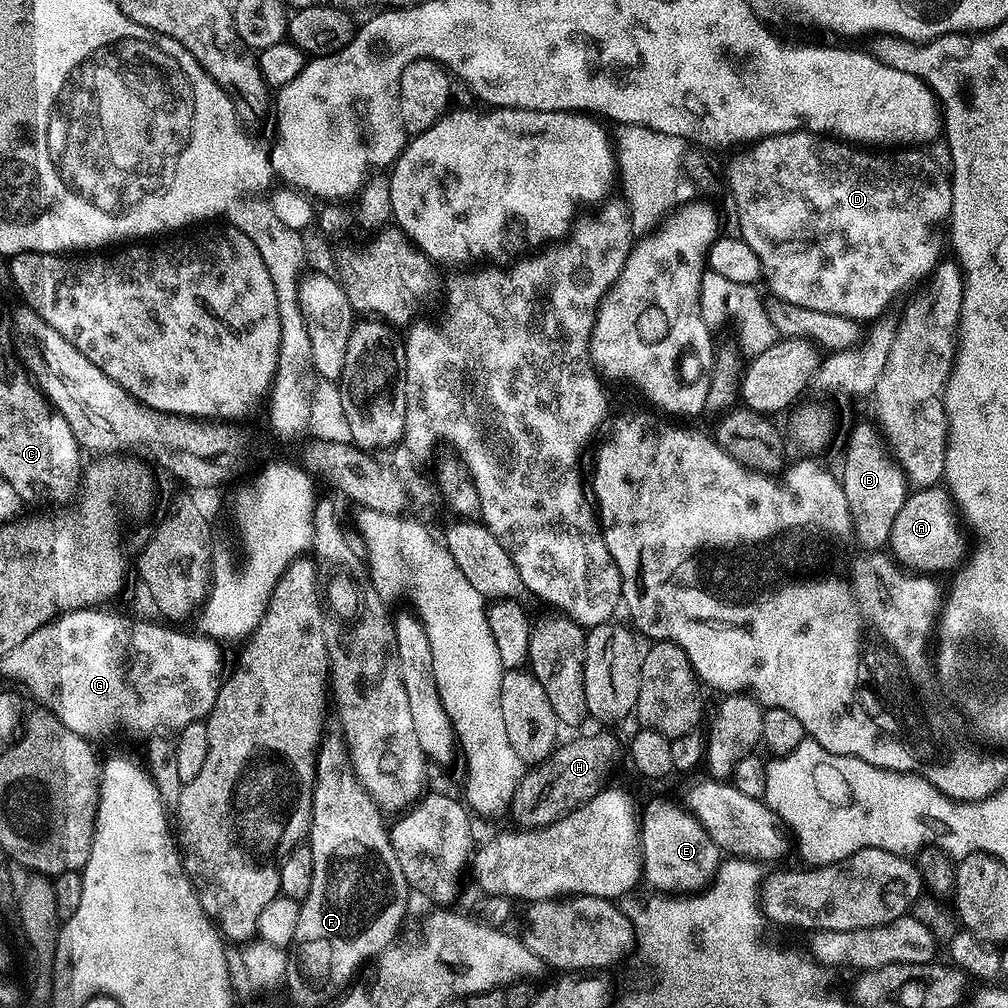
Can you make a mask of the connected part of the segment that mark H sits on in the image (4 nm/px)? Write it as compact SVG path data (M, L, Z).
M592 732L589 736L576 736L573 740L568 740L559 745L552 755L541 764L535 765L531 770L525 771L520 778L520 785L516 787L516 793L510 805L510 816L517 820L517 825L527 828L539 828L559 819L564 813L571 811L578 802L583 802L595 796L597 792L605 787L604 779L608 776L608 771L612 768L612 763L616 760L616 755L621 755L622 744L616 741L616 736L612 732Z

